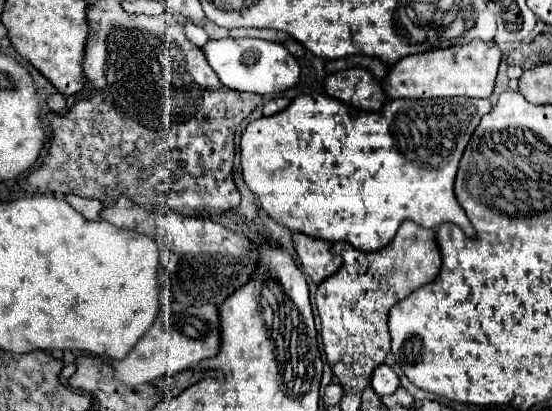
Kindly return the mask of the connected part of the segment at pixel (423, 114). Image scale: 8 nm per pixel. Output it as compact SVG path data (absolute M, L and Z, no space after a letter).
M297 96L285 110L281 110L279 114L273 114L269 118L259 118L247 124L243 136L241 136L241 164L245 166L243 172L243 180L249 186L251 192L257 194L261 208L279 224L287 226L293 232L303 232L309 234L313 238L325 238L329 242L339 242L345 240L349 242L353 248L359 248L363 252L375 252L385 248L395 232L399 230L401 222L405 220L413 220L415 224L423 226L423 228L437 228L443 222L453 222L457 224L469 238L475 236L475 230L465 214L465 210L459 206L457 198L455 198L455 174L457 174L457 166L459 160L463 156L463 150L473 134L473 130L477 128L477 124L481 122L481 118L491 112L491 102L489 100L477 100L477 98L429 98L429 100L387 100L385 106L377 112L367 112L367 110L349 110L349 106L341 106L341 102L337 102L335 98L329 96Z

